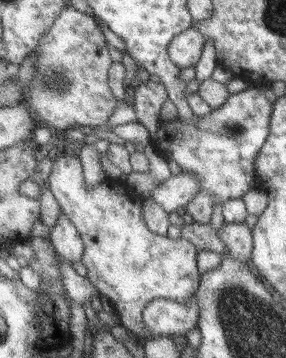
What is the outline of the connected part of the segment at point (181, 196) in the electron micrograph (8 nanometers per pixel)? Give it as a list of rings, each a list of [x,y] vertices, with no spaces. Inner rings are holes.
[[[181,171],[177,175],[171,175],[167,181],[159,183],[159,187],[153,189],[151,199],[163,207],[163,211],[171,213],[177,207],[187,207],[193,197],[199,193],[201,179],[193,173]]]

